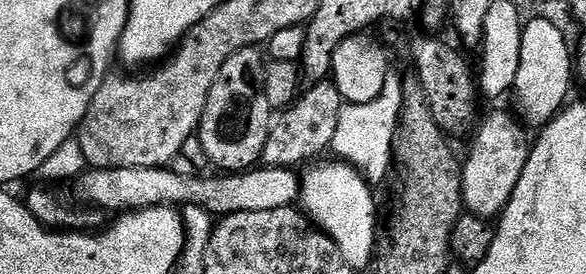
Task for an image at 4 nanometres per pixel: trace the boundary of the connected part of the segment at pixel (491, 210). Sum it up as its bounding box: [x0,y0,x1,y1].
[462,110,531,219]

